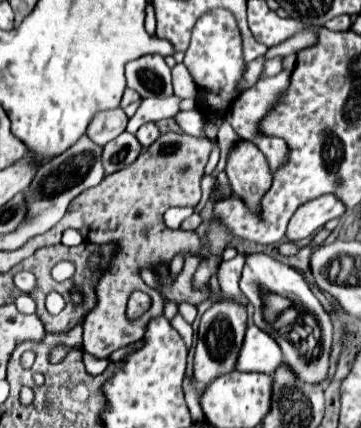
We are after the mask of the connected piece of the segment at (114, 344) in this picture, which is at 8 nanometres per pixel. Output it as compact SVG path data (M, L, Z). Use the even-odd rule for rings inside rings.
M179 132L161 134L149 148L145 148L139 154L139 160L135 160L135 164L131 164L131 168L123 168L119 172L105 176L99 186L83 192L83 196L77 196L69 204L69 210L63 216L63 220L59 220L45 234L39 234L29 240L29 256L41 246L57 244L61 240L63 230L67 230L67 228L79 230L83 238L87 236L87 240L95 242L95 244L105 244L105 242L119 244L119 254L115 254L115 258L111 260L111 268L101 276L101 280L97 284L97 306L87 314L87 318L83 322L83 348L89 352L87 354L83 350L83 364L91 376L103 373L110 362L121 362L127 354L145 346L145 340L141 340L141 338L145 336L147 324L153 318L163 314L163 306L165 306L163 296L165 296L165 300L169 300L173 304L189 303L194 306L198 306L205 300L213 300L213 292L211 292L209 284L203 284L203 287L198 289L192 285L197 266L205 260L201 254L202 239L195 231L168 229L163 222L163 214L167 208L199 204L201 180L205 176L209 152L211 152L211 140L207 140L207 138L193 138L189 134L179 134ZM179 254L183 256L184 266L182 271L173 278L169 272L169 266L171 266L173 258ZM159 266L167 268L165 276L157 274L155 268L159 268ZM143 268L147 268L155 274L159 288L149 288L141 280Z

